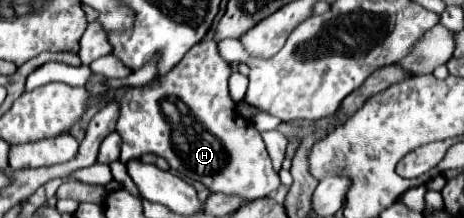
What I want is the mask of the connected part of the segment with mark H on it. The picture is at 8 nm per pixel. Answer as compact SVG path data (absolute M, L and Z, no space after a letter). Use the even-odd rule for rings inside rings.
M201 41L167 75L155 77L153 85L137 89L113 89L109 93L109 99L119 99L121 103L121 117L115 129L123 139L121 163L137 159L145 153L155 153L167 159L171 169L187 175L193 181L203 183L213 193L241 195L247 201L253 201L259 197L267 197L271 191L275 191L281 185L281 179L273 169L265 143L259 131L235 113L235 103L229 97L227 79L231 73L231 63L227 63L219 55L217 45L213 41Z

